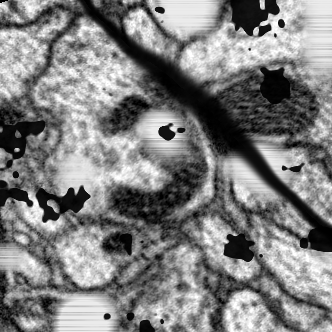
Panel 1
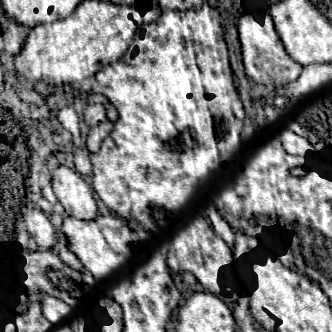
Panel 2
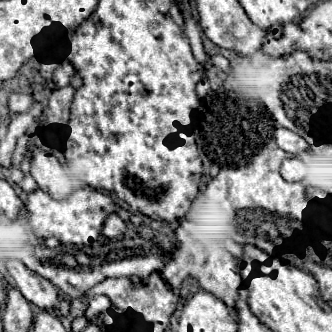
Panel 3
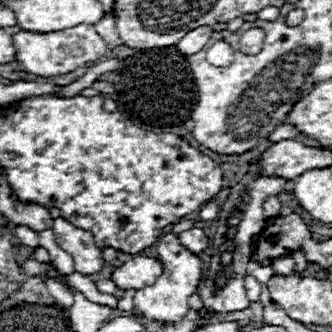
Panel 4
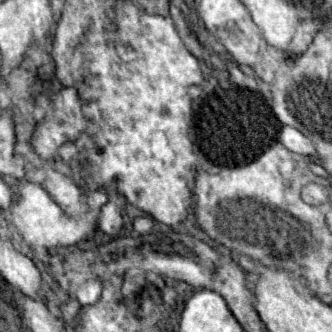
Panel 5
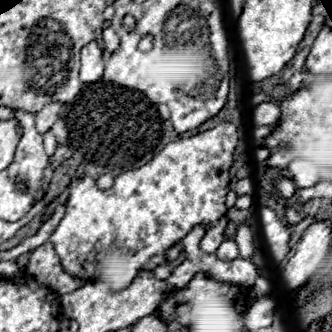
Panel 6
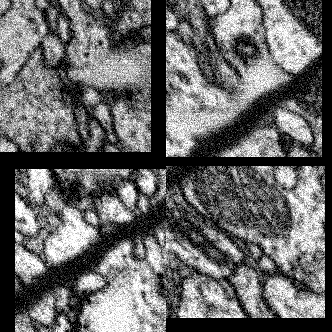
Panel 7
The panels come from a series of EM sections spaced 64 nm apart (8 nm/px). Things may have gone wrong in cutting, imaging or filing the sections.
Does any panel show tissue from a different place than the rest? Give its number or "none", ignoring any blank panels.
none

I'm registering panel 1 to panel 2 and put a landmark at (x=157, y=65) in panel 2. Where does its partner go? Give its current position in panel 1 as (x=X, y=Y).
(x=83, y=64)

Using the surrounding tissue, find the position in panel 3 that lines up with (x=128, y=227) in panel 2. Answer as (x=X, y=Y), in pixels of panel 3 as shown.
(x=94, y=193)

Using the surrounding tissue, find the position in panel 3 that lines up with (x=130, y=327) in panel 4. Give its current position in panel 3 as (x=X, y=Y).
(x=4, y=199)

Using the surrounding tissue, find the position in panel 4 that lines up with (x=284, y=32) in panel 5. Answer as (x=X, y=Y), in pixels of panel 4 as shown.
(x=92, y=4)

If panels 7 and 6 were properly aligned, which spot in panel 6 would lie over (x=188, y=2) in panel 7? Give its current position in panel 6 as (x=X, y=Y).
(x=20, y=247)

